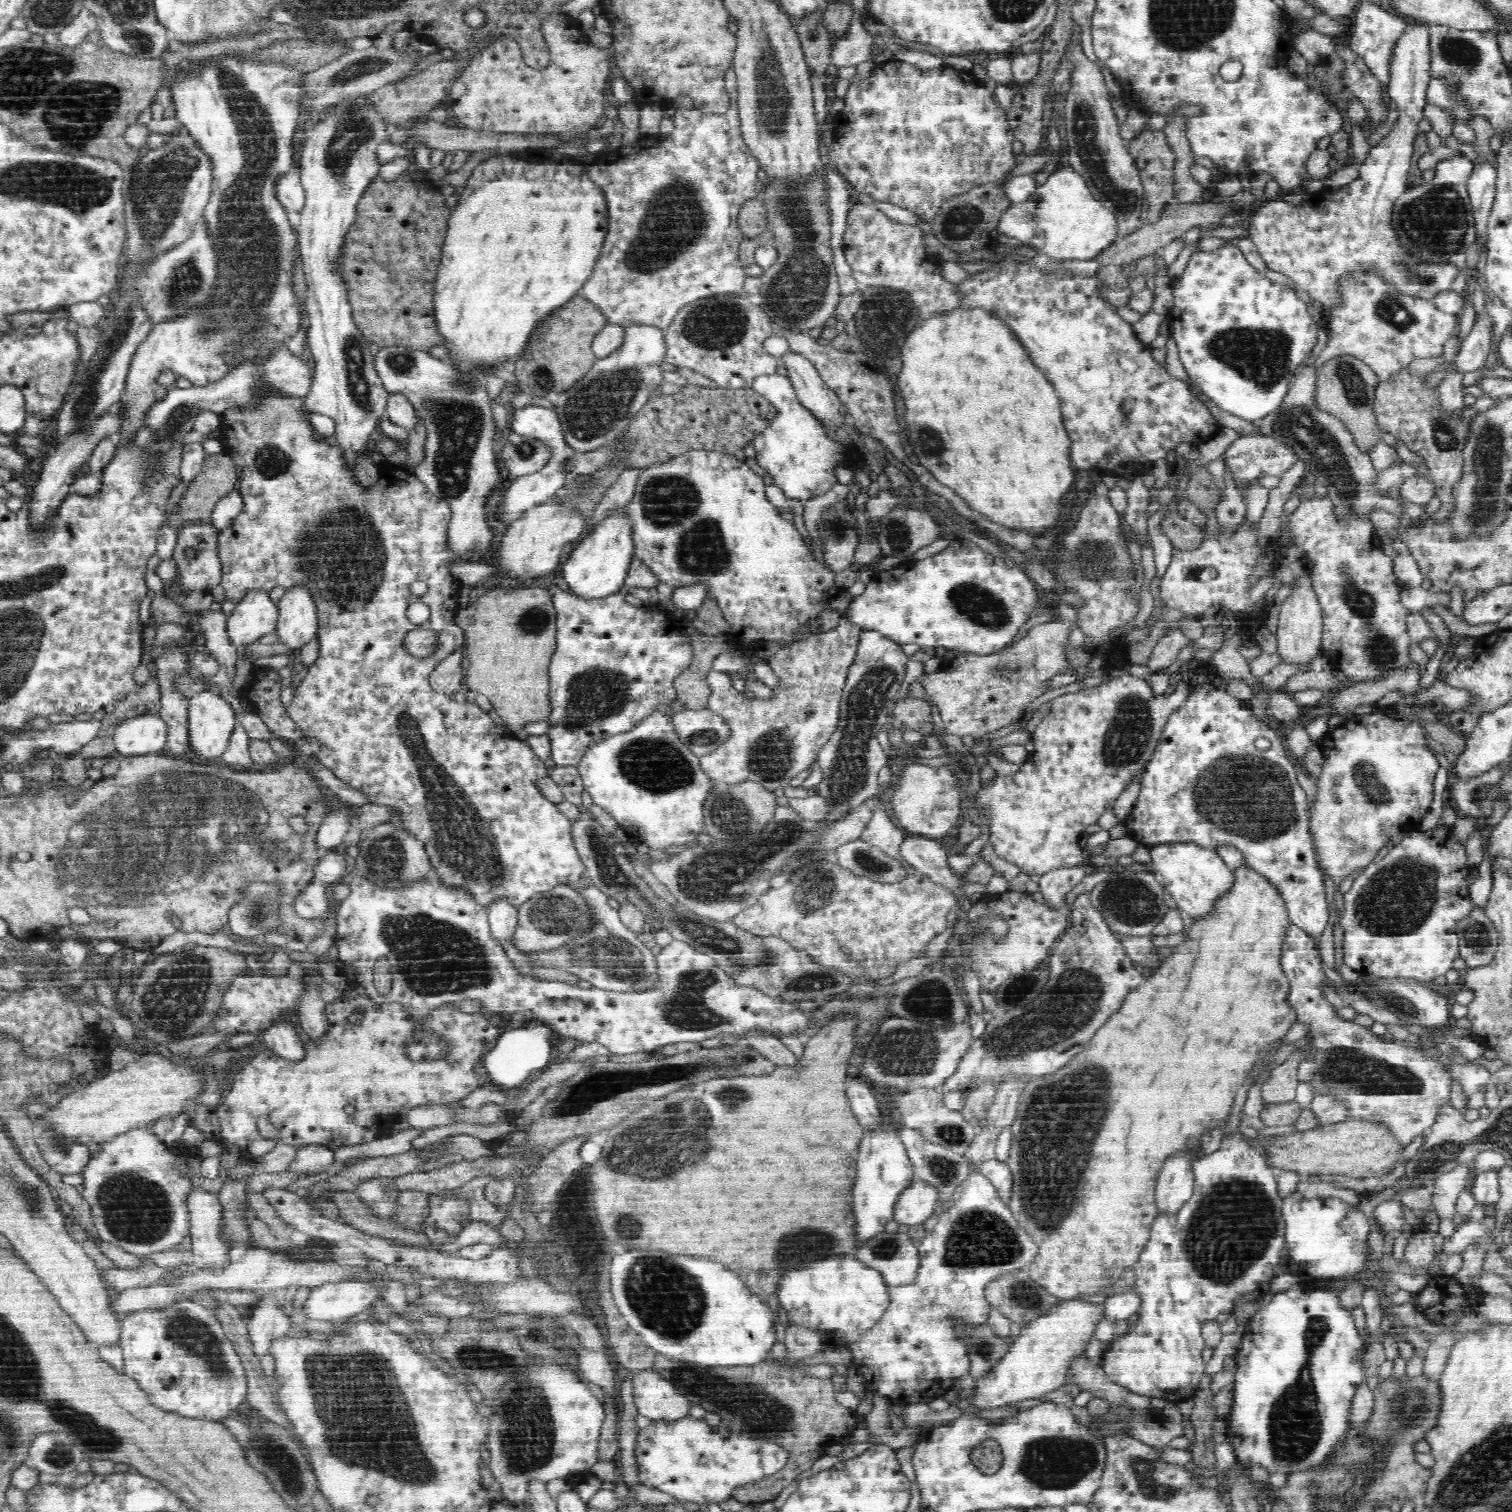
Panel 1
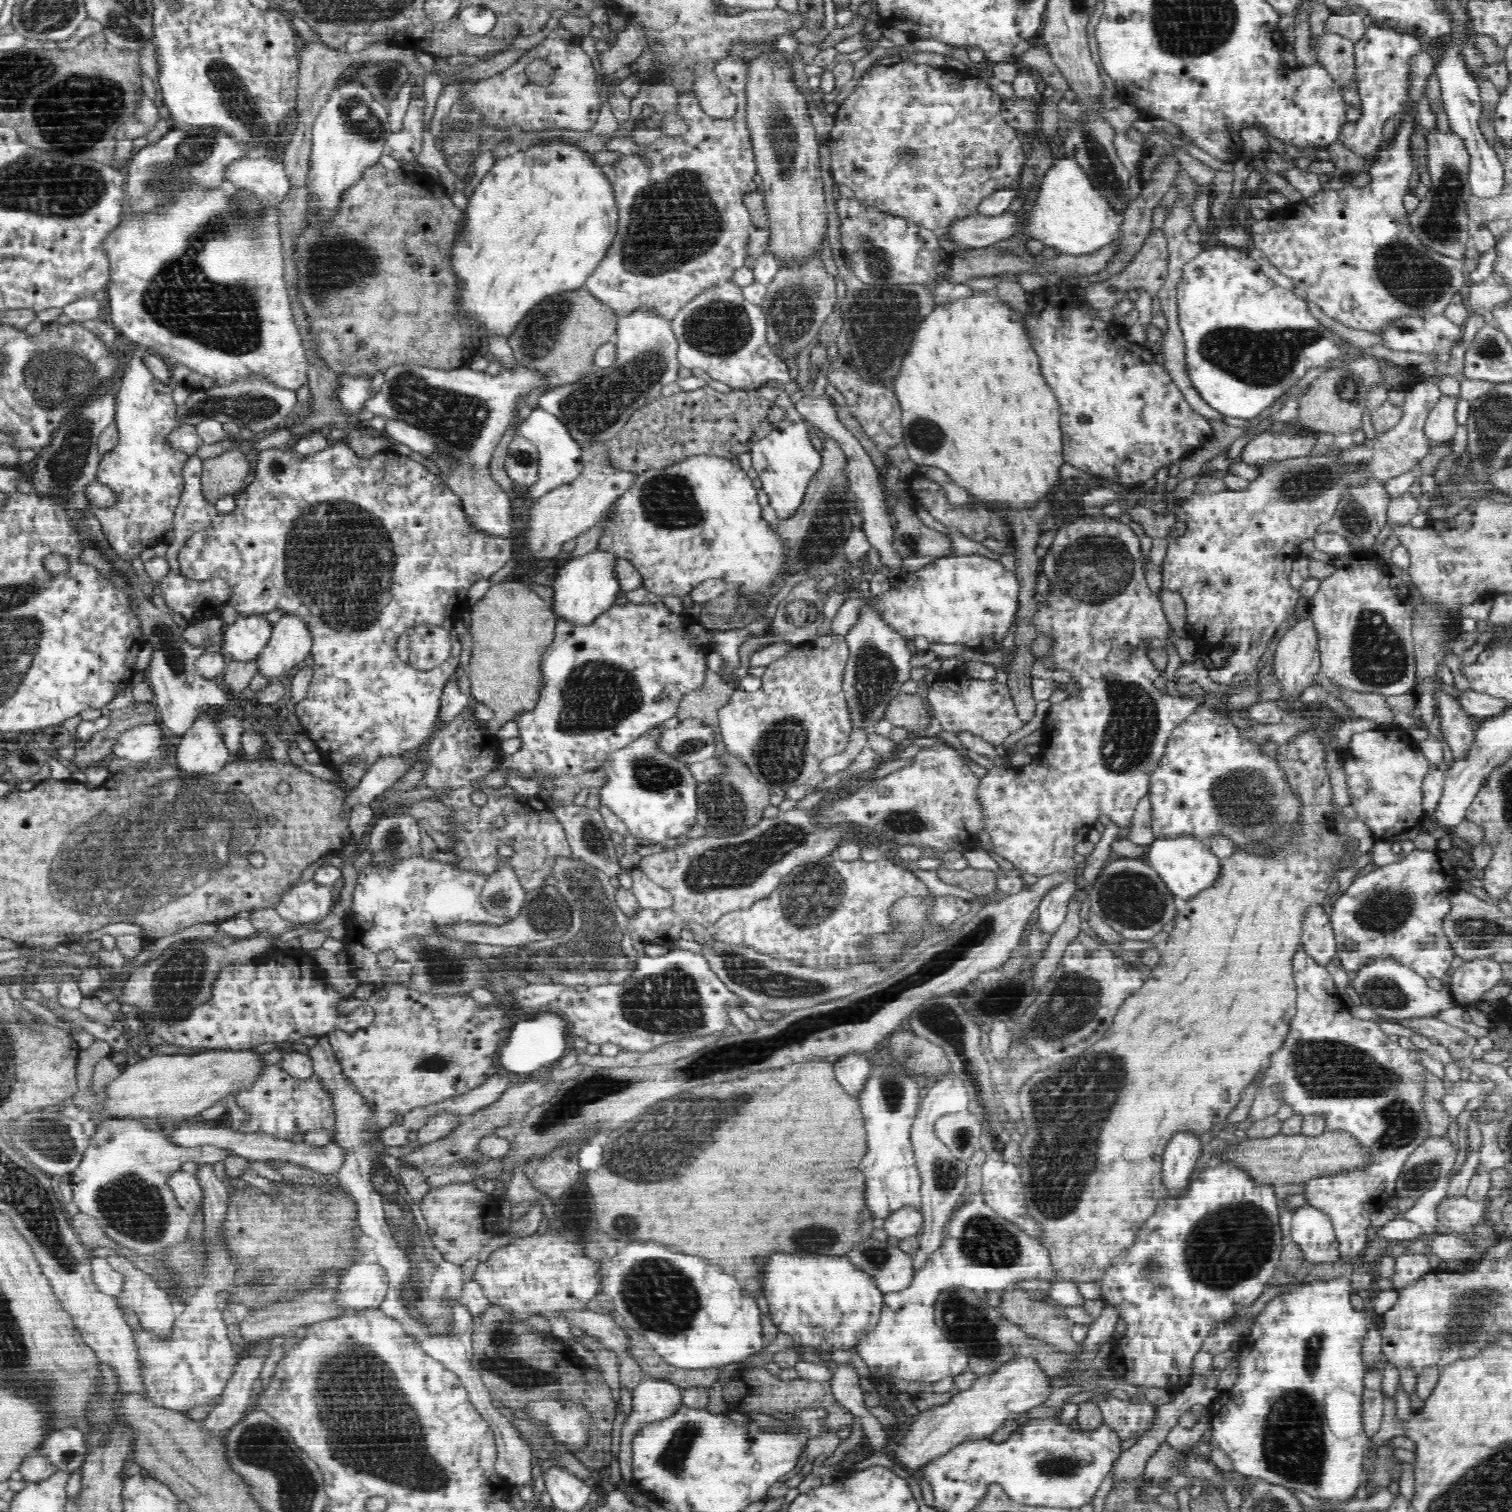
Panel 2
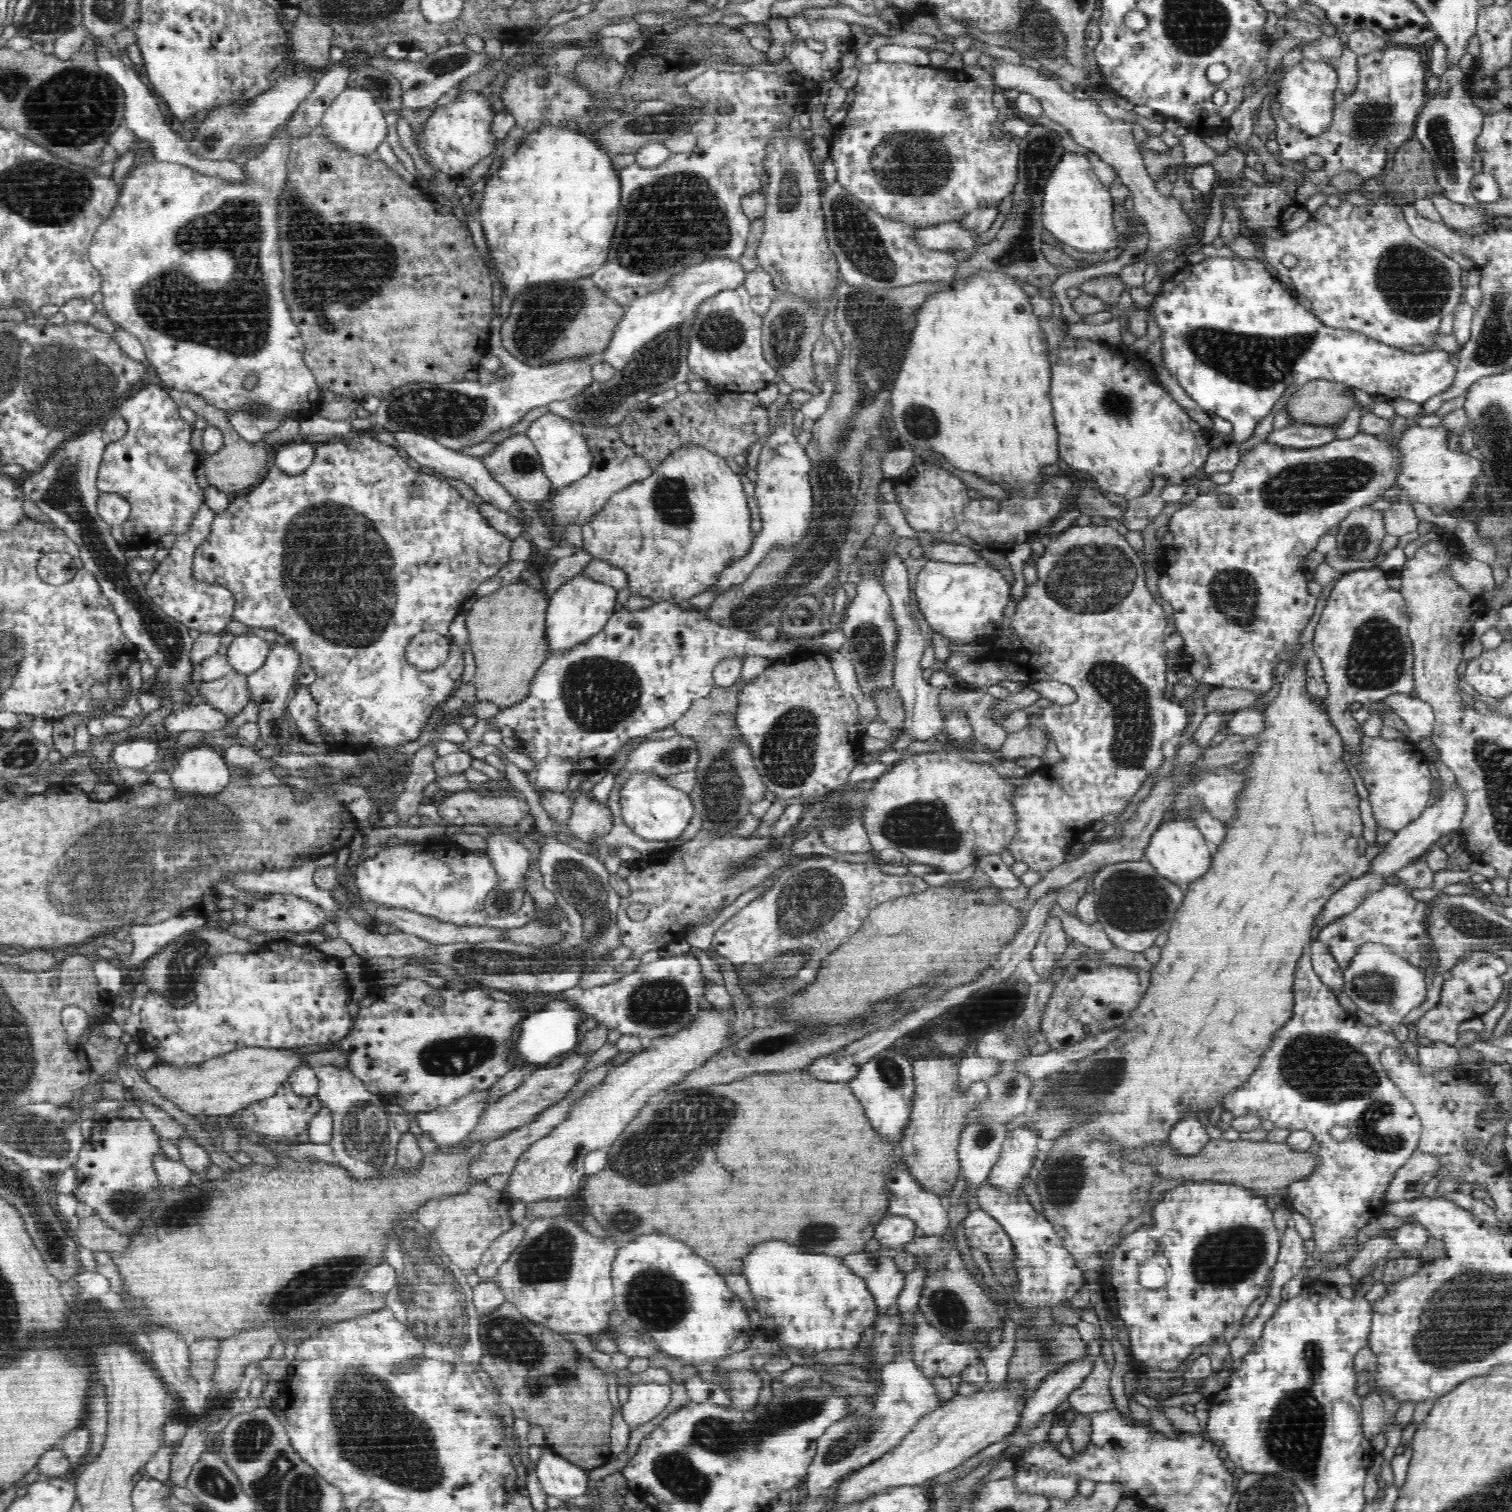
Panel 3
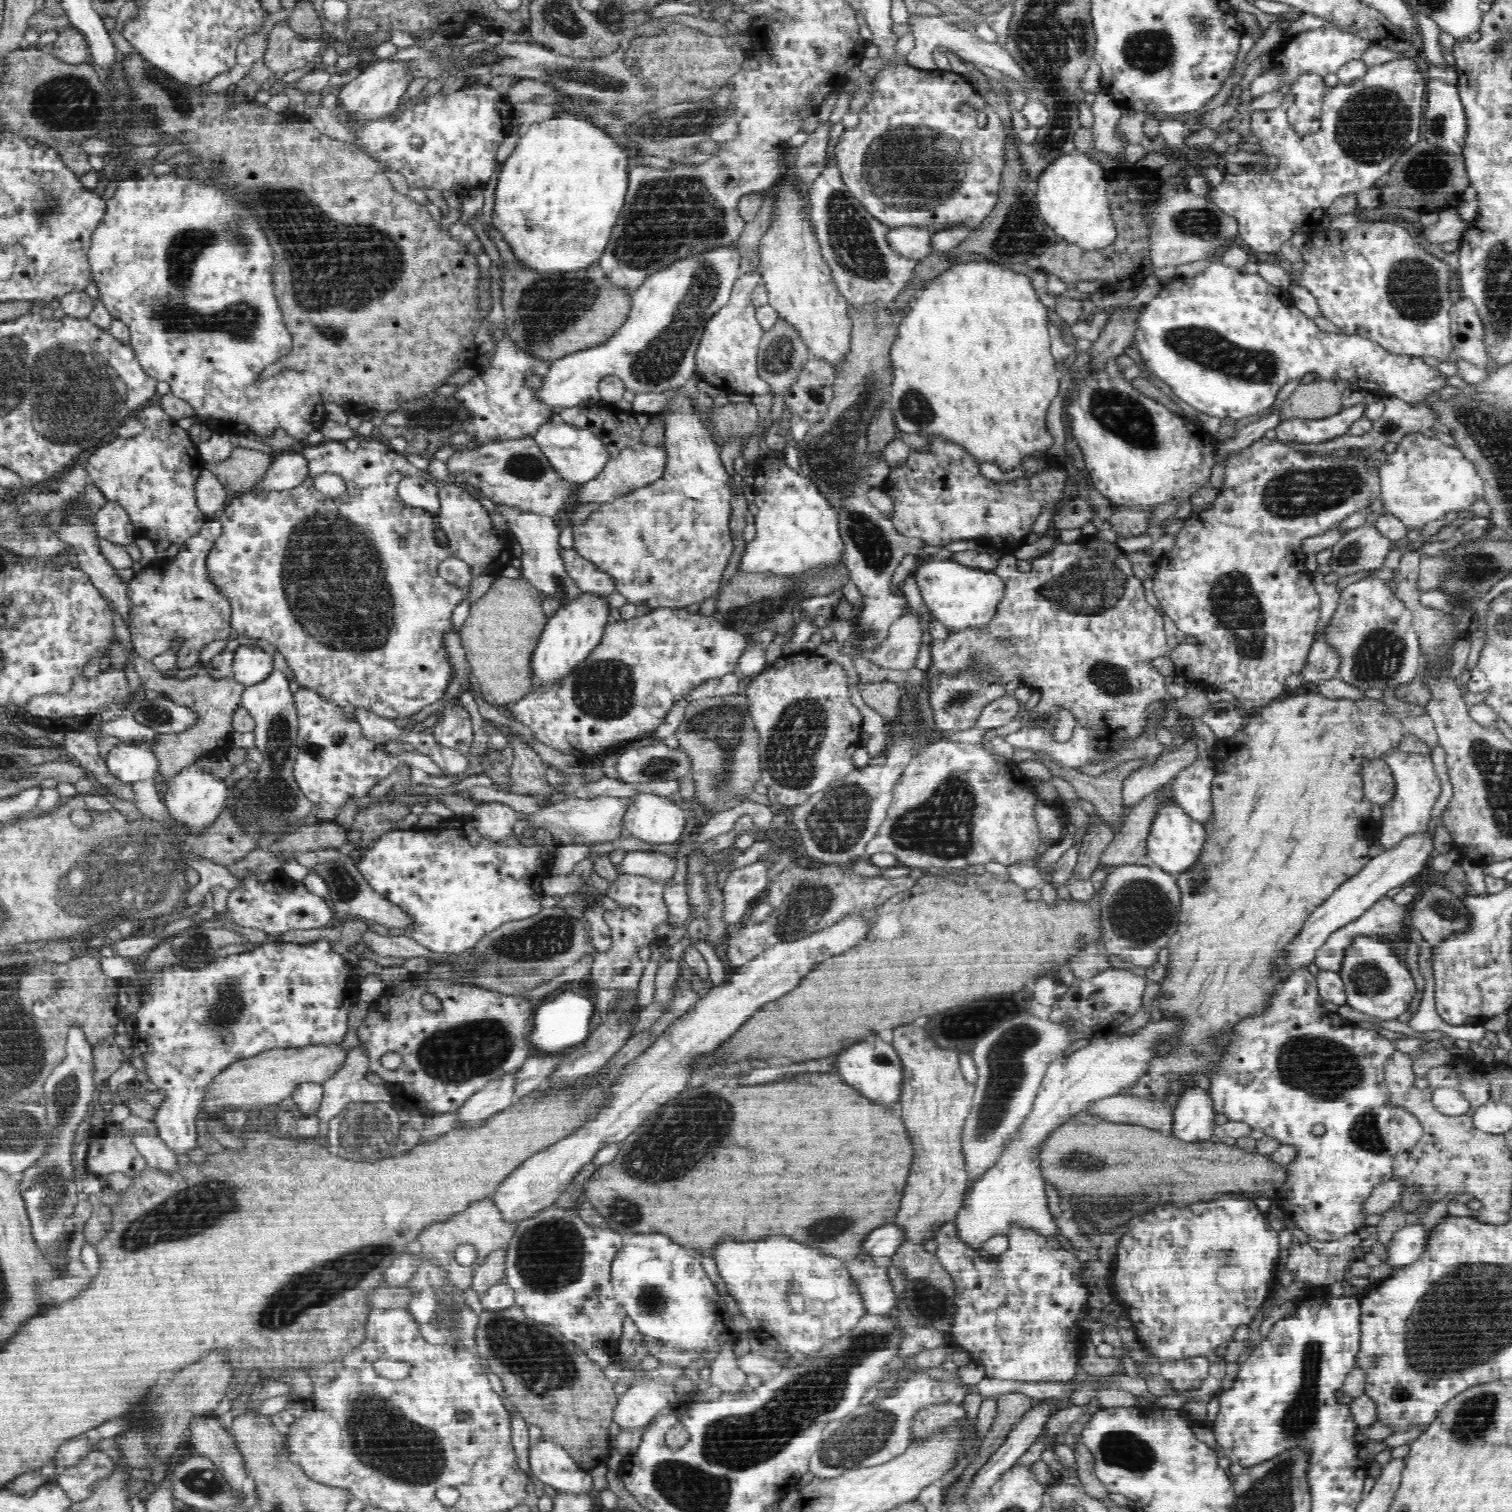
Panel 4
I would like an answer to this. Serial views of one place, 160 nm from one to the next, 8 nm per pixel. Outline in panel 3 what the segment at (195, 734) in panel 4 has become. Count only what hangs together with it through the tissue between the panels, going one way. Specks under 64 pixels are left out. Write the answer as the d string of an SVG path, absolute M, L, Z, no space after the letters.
M234 669L218 680L202 681L197 688L200 695L197 704L208 704L223 712L229 719L240 714L251 699L247 675L240 674Z

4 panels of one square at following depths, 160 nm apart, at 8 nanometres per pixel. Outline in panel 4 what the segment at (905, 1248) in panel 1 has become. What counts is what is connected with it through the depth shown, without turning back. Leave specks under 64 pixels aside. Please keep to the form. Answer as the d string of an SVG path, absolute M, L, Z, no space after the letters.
M845 1258L845 1265L852 1279L863 1294L867 1314L886 1316L894 1310L898 1297L892 1292L886 1270L872 1266L870 1262L860 1262L856 1258Z

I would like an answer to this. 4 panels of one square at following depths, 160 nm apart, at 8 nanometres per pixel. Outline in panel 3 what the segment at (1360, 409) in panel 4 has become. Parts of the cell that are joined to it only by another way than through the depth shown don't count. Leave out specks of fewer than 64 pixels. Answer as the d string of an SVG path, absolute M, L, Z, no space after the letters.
M1295 422L1282 429L1273 429L1265 442L1293 450L1319 447L1338 438L1338 427L1318 427Z

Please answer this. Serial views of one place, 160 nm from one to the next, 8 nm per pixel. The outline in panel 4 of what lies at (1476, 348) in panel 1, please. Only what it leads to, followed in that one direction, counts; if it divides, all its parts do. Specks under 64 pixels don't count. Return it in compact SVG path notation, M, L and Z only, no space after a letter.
M1264 436L1249 447L1239 450L1238 454L1234 452L1232 458L1228 458L1224 462L1223 465L1226 469L1224 485L1219 489L1216 500L1198 516L1186 520L1188 526L1178 536L1175 536L1175 545L1171 550L1163 558L1158 559L1156 572L1152 576L1153 592L1160 601L1162 611L1175 622L1180 632L1187 635L1187 640L1180 642L1170 651L1168 656L1174 662L1176 672L1184 676L1190 685L1207 691L1227 690L1237 700L1235 707L1247 717L1271 701L1281 698L1288 691L1286 678L1290 674L1300 674L1304 664L1306 664L1310 647L1315 641L1316 624L1320 618L1321 608L1319 594L1312 584L1312 568L1306 568L1306 563L1300 564L1300 559L1304 559L1304 562L1306 559L1306 555L1302 556L1301 542L1304 538L1324 534L1338 525L1344 518L1348 518L1350 514L1354 514L1360 508L1368 507L1371 504L1372 499L1380 492L1380 466L1369 467L1367 461L1368 458L1360 459L1360 457L1356 457L1356 454L1351 454L1348 459L1316 457L1316 454L1310 457L1310 454L1298 452L1286 446L1282 441L1270 440Z

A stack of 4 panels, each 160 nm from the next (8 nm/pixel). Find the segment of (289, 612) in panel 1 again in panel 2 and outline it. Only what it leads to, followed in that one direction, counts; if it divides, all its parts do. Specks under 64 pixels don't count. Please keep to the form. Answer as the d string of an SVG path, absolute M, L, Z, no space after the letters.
M284 612L257 658L258 674L269 681L288 678L294 666L310 657L312 643L313 636L306 621L296 613Z

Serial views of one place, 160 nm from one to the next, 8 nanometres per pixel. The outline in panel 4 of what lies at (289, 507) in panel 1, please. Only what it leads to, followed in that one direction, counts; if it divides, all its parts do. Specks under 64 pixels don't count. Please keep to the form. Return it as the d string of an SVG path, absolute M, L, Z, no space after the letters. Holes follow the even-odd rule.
M362 437L362 442L359 442L358 450L355 451L346 449L345 441L324 440L317 445L307 443L302 454L308 462L309 469L309 475L302 484L288 490L268 489L268 492L260 492L260 494L256 494L254 490L252 496L245 494L233 498L230 504L215 517L215 520L221 523L221 534L209 549L208 556L205 557L205 572L209 582L216 585L218 591L231 600L233 634L268 640L284 656L290 670L294 670L294 674L296 674L294 678L298 684L316 691L325 702L337 706L341 710L341 714L352 716L356 712L356 708L366 708L384 718L406 718L406 716L420 712L428 704L439 704L440 698L443 698L450 686L450 680L454 678L454 667L452 667L452 660L444 645L444 636L452 628L453 610L460 602L469 599L468 593L471 588L458 588L450 584L438 576L437 566L447 558L458 557L470 565L474 577L484 574L497 576L500 571L511 564L513 559L510 536L502 530L494 528L486 507L487 503L477 493L456 481L438 481L427 470L415 468L406 457L396 454L390 446L384 446L372 437ZM325 473L340 474L344 479L346 488L338 498L328 498L316 490L314 478ZM414 475L424 477L438 487L440 502L437 512L414 509L399 497L398 483L406 476Z

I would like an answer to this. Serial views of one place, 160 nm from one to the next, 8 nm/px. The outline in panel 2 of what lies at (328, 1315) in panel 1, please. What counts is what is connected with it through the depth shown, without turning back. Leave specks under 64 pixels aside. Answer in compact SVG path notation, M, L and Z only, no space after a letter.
M377 1262L355 1263L340 1277L337 1292L338 1305L345 1313L379 1309L386 1298L389 1278Z

